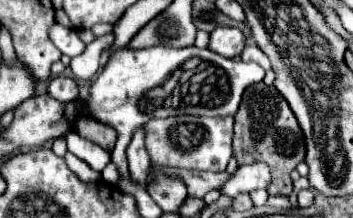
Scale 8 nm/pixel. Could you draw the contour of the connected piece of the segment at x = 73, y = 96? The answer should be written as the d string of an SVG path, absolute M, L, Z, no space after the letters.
M57 76L49 82L49 96L57 98L59 102L71 102L79 98L79 86L75 82L75 78L65 78L65 76Z

